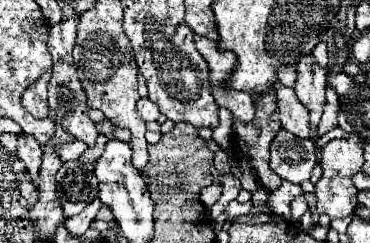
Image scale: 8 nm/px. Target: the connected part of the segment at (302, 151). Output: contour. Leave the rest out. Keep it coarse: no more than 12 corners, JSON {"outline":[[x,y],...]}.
{"outline":[[287,130],[271,142],[269,166],[281,180],[301,184],[315,164],[309,138]]}

